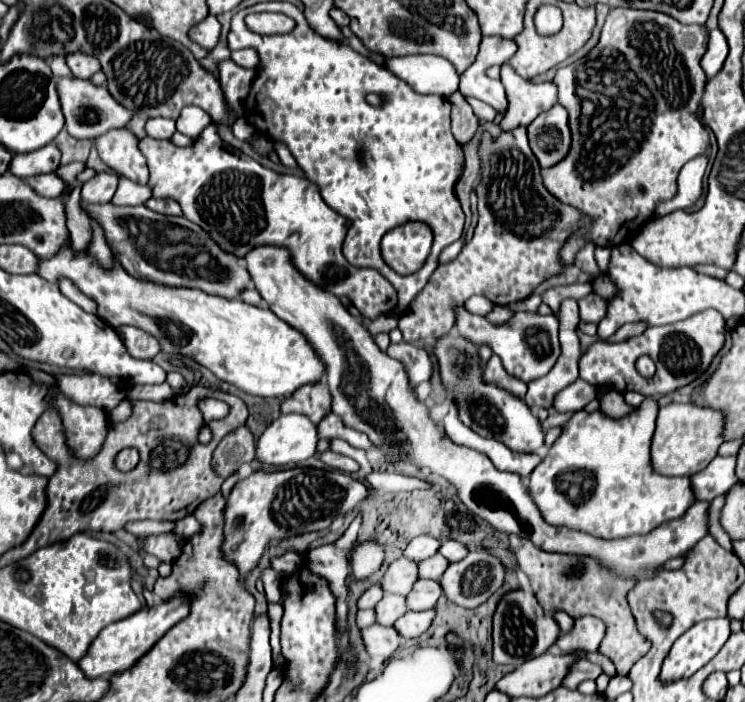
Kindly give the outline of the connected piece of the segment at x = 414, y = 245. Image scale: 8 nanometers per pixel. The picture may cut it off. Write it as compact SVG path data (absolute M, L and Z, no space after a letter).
M405 223L405 227L395 227L393 231L389 231L389 235L385 235L385 239L383 239L383 259L389 261L395 271L413 273L421 267L421 263L429 255L432 241L433 235L431 235L429 227L425 227L423 223Z

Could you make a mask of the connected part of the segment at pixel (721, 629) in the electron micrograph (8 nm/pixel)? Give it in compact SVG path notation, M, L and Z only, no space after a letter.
M709 619L693 625L671 647L661 677L673 681L693 675L721 651L729 635L729 619Z

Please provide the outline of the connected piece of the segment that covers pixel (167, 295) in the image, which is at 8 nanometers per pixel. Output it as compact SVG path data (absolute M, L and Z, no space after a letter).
M71 245L65 247L61 255L41 261L39 275L53 283L57 283L59 277L71 279L87 297L97 301L99 305L97 315L105 319L105 323L109 323L113 329L121 325L141 327L143 331L147 331L161 343L161 351L165 351L167 355L191 357L199 365L213 371L221 381L227 381L249 395L287 399L299 387L321 383L325 377L325 365L317 357L313 347L309 347L311 343L305 339L303 333L299 333L295 327L281 321L269 309L247 305L241 299L221 299L217 295L213 297L213 295L205 295L203 291L193 291L193 289L173 289L173 287L157 287L155 283L137 283L137 279L121 271L117 259L115 259L115 267L111 271L105 271L87 251L75 255L71 251Z

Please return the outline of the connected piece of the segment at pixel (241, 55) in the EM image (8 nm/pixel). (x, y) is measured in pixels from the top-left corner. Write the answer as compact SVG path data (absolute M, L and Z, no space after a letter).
M255 49L233 51L233 53L231 53L231 59L233 59L237 65L241 65L241 67L251 67L251 69L255 69L255 67L257 67L257 61L259 61Z

